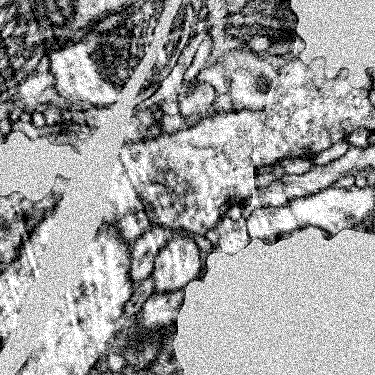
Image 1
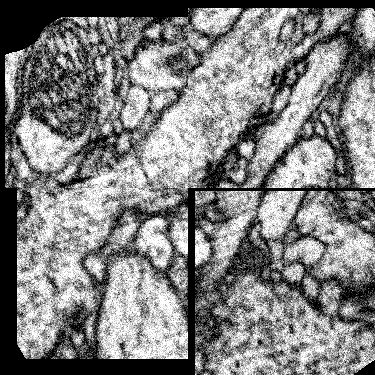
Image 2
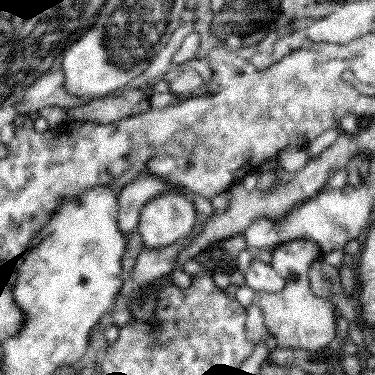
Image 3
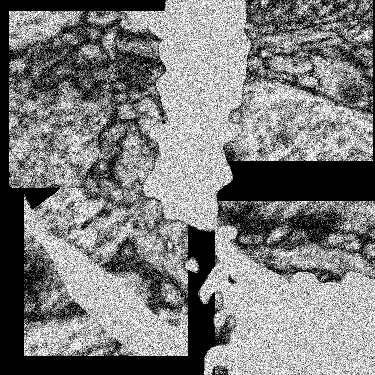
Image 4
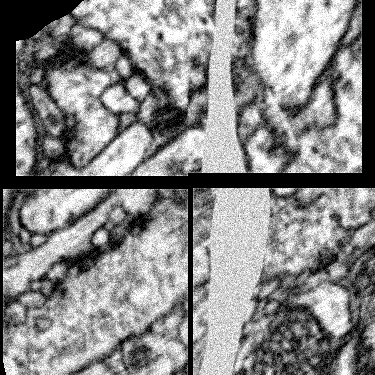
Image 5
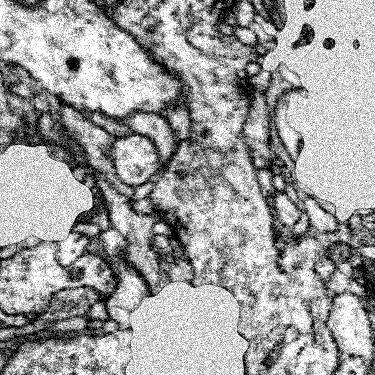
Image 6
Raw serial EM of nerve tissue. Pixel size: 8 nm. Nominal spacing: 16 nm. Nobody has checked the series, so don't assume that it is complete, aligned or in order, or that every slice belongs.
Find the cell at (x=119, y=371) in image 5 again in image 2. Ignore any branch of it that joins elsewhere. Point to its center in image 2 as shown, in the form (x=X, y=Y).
(x=199, y=41)

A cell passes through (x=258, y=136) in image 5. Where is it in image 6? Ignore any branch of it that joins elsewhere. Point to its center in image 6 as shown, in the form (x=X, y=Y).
(x=158, y=130)

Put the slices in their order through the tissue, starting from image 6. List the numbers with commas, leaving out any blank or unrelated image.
6, 3, 1, 4, 2, 5

